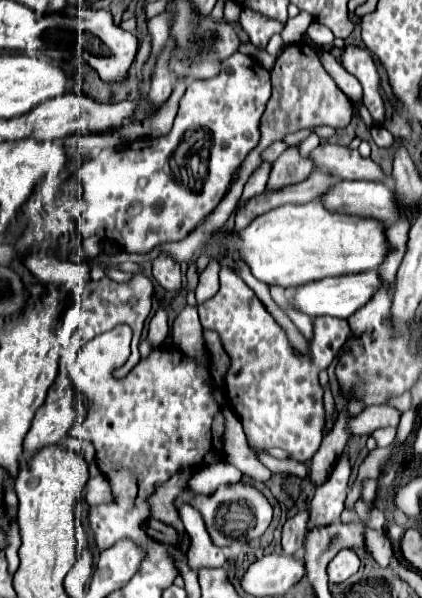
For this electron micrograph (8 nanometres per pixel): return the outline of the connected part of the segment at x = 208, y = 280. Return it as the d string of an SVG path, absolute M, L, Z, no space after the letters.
M213 258L213 260L207 264L207 268L201 272L199 286L197 286L197 290L195 290L199 304L205 302L205 300L209 300L209 298L219 290L219 278L217 278L219 268L221 268L221 266L219 266L219 260Z

